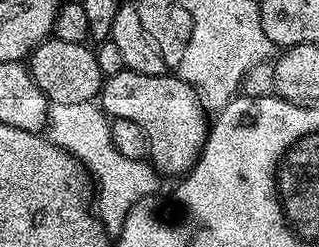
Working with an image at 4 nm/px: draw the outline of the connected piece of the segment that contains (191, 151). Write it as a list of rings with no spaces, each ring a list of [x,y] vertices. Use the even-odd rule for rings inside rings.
[[[124,67],[117,75],[104,80],[97,101],[108,118],[129,119],[129,123],[137,123],[137,127],[141,127],[147,140],[150,164],[164,178],[175,177],[174,179],[179,179],[190,173],[195,161],[201,155],[209,132],[208,114],[205,112],[203,104],[199,102],[199,96],[195,94],[195,88],[192,85],[185,83],[178,75],[164,75],[162,77],[141,75],[137,71]]]

